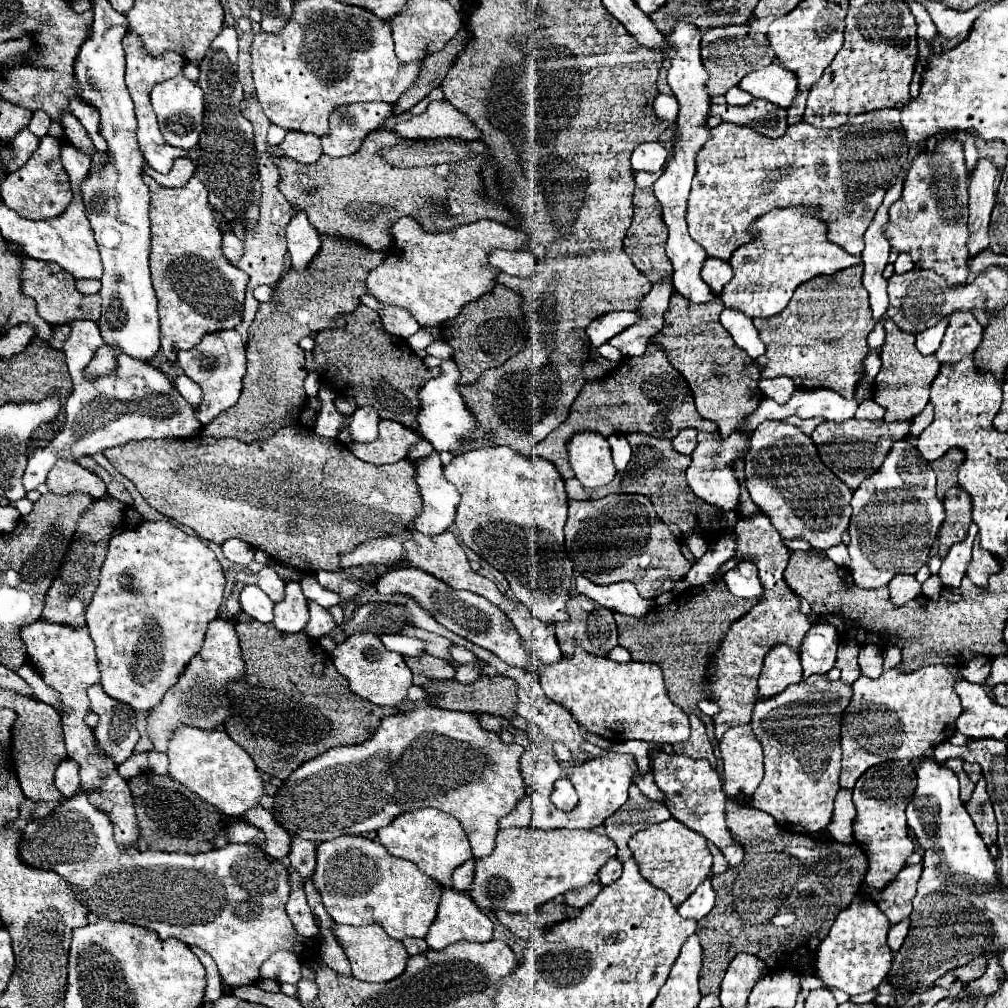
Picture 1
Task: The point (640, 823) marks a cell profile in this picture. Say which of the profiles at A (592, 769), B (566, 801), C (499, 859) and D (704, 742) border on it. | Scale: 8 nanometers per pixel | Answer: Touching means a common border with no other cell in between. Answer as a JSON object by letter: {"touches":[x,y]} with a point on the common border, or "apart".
{"A":{"touches":[620,805]},"B":"apart","C":{"touches":[614,842]},"D":"apart"}

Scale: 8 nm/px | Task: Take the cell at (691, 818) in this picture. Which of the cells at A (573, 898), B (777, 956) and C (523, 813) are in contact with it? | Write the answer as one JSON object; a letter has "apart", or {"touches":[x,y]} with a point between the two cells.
{"A":"apart","B":{"touches":[731,836]},"C":"apart"}

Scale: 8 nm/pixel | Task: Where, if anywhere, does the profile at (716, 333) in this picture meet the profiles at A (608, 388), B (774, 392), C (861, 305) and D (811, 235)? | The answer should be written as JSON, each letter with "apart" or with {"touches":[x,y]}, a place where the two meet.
{"A":{"touches":[687,385]},"B":{"touches":[760,389]},"C":{"touches":[757,367]},"D":{"touches":[722,300]}}

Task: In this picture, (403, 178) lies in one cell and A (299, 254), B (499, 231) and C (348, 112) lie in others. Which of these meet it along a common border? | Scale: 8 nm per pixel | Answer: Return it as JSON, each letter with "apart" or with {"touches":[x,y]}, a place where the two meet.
{"A":{"touches":[309,221]},"B":{"touches":[441,231]},"C":{"touches":[354,151]}}

